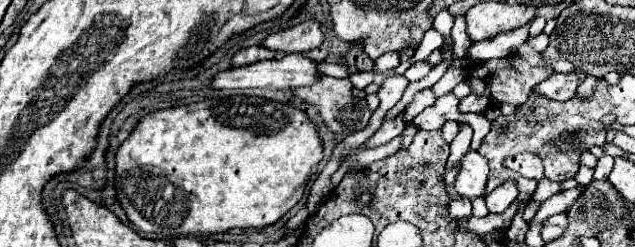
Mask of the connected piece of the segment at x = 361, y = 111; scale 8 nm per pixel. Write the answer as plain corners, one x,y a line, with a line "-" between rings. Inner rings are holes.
323,75
323,79
319,79
319,83
313,83
311,87
299,87
293,91
299,99
307,101
309,105
315,105
321,113
323,123
337,135
351,135
355,131
361,131
367,127
371,111
365,103
365,99
355,97
353,95
353,83
349,79
333,79
-
347,107
347,109
345,109

